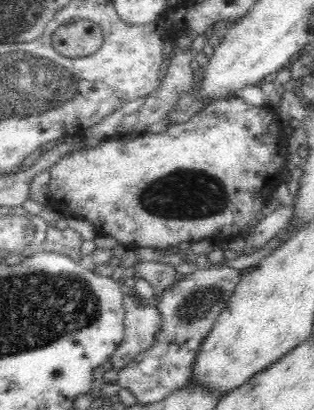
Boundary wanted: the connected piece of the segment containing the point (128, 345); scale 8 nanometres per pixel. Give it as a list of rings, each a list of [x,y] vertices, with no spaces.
[[[126,295],[123,300],[125,309],[125,334],[111,357],[112,368],[120,371],[133,357],[148,349],[154,343],[154,335],[160,330],[162,318],[156,306],[141,306]]]

